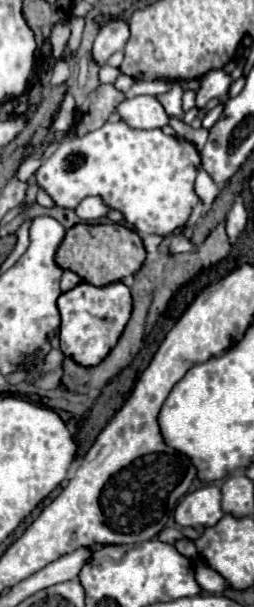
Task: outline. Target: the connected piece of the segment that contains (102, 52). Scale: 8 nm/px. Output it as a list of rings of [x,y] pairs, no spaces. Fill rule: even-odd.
[[[116,20],[116,22],[110,22],[108,26],[104,26],[96,40],[94,40],[94,46],[92,46],[92,60],[98,64],[98,66],[104,66],[108,62],[108,58],[118,52],[118,50],[124,50],[126,42],[128,42],[128,36],[130,36],[130,30],[128,30],[128,24],[122,22],[122,20]]]

